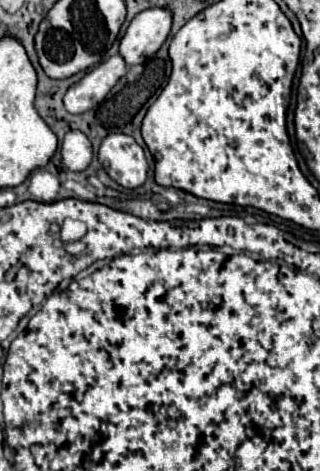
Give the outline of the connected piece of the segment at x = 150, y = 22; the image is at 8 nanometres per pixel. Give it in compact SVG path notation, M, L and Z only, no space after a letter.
M148 8L140 12L126 28L118 46L118 54L126 64L146 62L146 58L150 58L150 54L156 54L156 50L164 44L170 26L172 18L168 10Z

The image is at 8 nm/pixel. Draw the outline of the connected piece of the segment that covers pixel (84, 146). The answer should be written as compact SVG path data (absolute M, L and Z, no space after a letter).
M70 130L62 142L62 162L68 170L86 170L92 162L92 142L80 130Z

